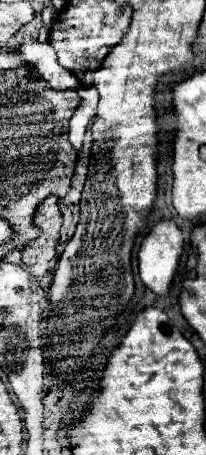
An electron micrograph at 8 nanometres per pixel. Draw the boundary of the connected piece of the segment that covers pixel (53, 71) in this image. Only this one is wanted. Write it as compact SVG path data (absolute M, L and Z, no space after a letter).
M23 40L21 42L21 52L25 54L25 60L37 68L37 72L43 76L43 80L53 88L53 90L77 90L79 80L75 74L65 70L57 62L57 54L49 44L41 44L37 40Z

